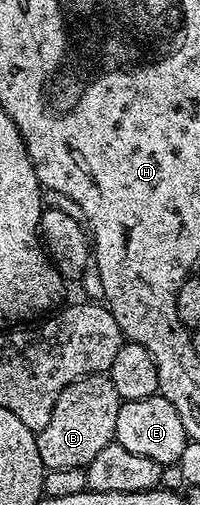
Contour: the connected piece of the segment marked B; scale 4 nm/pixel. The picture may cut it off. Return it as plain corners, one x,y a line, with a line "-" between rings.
108,373
88,374
86,378
63,388
63,392
59,392
59,400
55,400
55,408
51,408
51,421
37,434
39,456
45,469
84,470
89,466
98,452
114,441
115,419
119,416
121,404
119,392
115,392
115,384
111,384

